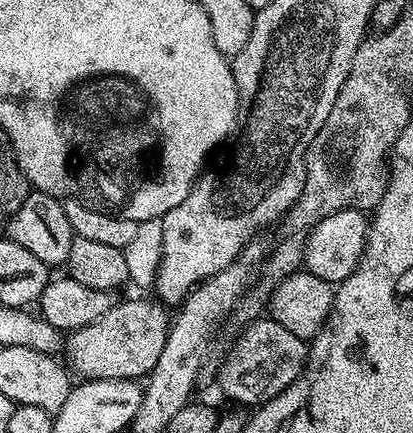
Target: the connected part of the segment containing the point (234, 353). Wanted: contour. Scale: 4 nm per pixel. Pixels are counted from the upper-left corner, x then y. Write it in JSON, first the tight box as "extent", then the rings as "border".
{"extent":[218,317,307,405],"border":[[[269,317],[255,320],[235,339],[238,340],[231,345],[226,360],[218,367],[218,387],[238,405],[245,405],[249,399],[259,399],[262,404],[272,401],[284,393],[306,367],[307,340],[296,337],[296,333]]]}

